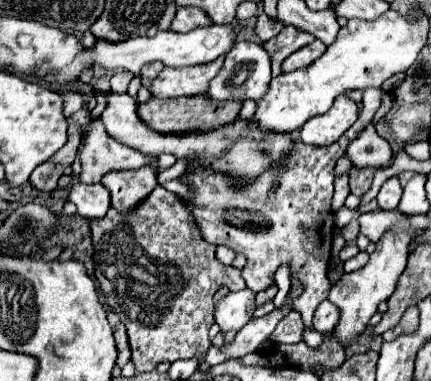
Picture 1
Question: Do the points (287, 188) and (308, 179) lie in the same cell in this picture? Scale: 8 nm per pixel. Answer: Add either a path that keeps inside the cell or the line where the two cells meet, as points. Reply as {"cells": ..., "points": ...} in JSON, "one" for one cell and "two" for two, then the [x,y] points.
{"cells":"one","points":[[303,180]]}

